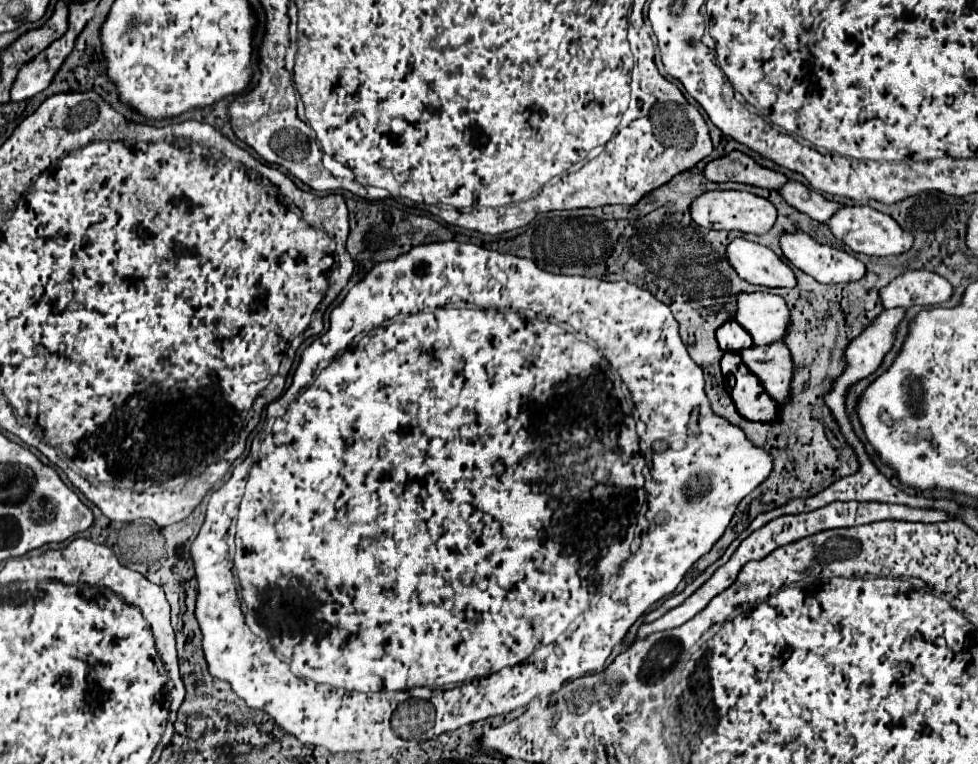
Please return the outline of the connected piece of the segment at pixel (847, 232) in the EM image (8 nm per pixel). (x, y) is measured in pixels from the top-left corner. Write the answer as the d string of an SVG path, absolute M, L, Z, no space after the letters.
M846 205L842 211L838 211L832 221L828 223L834 237L844 241L854 253L862 253L868 257L888 257L888 255L902 255L912 249L914 237L912 233L904 231L890 215L884 215L872 207L862 205Z

